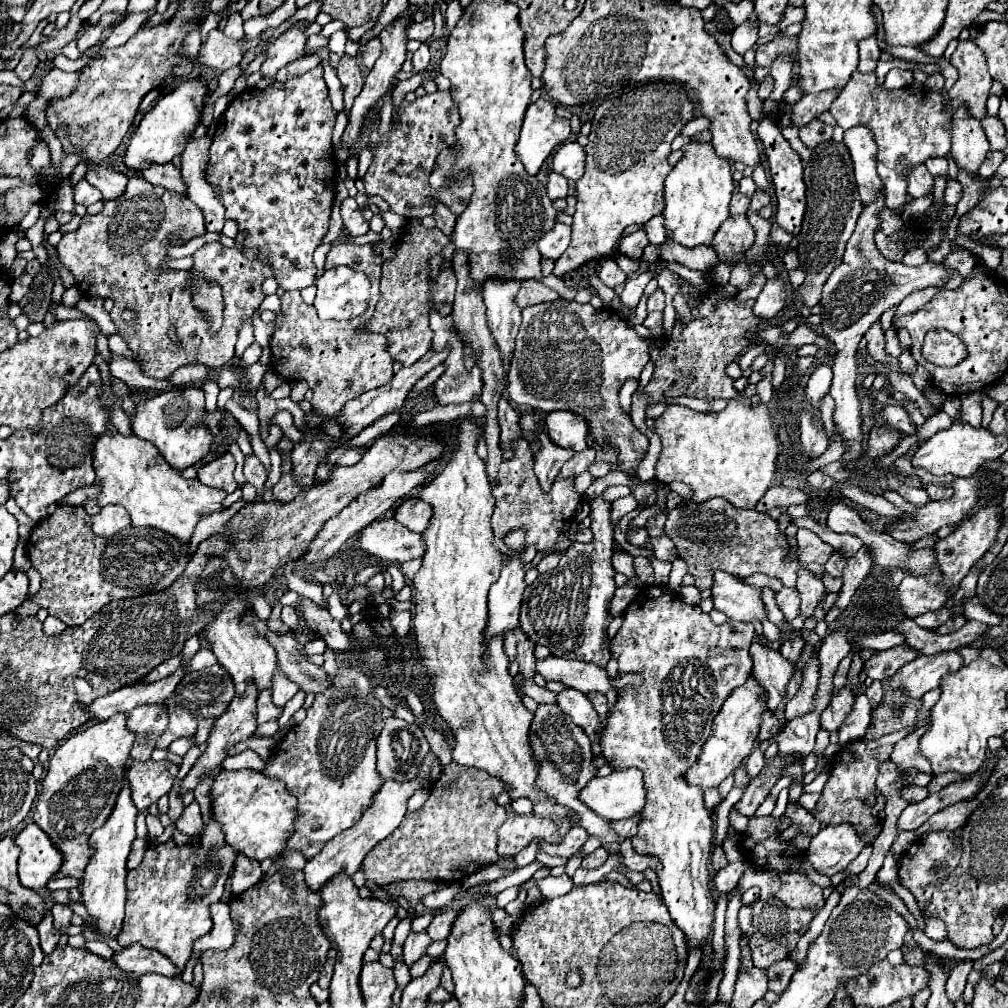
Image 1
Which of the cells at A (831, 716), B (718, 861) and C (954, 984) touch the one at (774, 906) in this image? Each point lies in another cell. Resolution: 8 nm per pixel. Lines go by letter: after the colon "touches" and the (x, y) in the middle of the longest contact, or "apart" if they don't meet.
A: apart
B: apart
C: apart

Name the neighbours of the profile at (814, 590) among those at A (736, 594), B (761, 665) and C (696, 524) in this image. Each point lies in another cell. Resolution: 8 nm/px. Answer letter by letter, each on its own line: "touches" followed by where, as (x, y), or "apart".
A: apart
B: apart
C: touches (795, 574)

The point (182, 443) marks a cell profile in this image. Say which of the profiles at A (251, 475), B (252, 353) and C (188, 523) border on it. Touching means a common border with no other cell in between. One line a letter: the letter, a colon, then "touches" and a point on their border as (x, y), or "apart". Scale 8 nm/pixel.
A: apart
B: apart
C: touches (158, 451)

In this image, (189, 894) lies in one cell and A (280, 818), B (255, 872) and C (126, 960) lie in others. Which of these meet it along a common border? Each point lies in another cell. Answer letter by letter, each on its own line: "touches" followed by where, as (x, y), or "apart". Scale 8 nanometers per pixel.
A: touches (232, 847)
B: touches (233, 863)
C: touches (156, 950)

